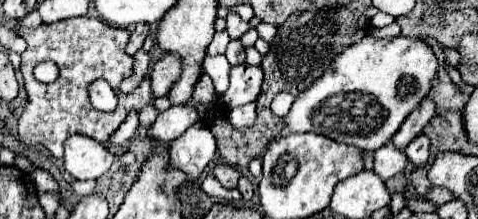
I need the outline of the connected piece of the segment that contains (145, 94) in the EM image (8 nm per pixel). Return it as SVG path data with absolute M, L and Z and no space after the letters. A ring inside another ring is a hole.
M78 16L54 24L40 24L38 28L26 28L22 30L22 36L28 44L26 52L22 54L22 66L20 66L20 72L24 76L24 86L28 92L28 104L18 120L18 134L26 146L42 144L56 158L62 158L64 142L72 134L84 134L103 146L108 146L111 134L124 122L126 114L130 110L138 110L144 104L152 102L150 78L144 78L140 86L130 94L122 94L118 88L122 78L132 74L134 66L134 58L124 52L130 38L128 30L112 28L92 16ZM42 60L52 60L60 66L60 78L54 84L42 84L34 78L32 70ZM98 78L106 80L118 96L118 106L112 114L98 112L88 100L88 86Z

